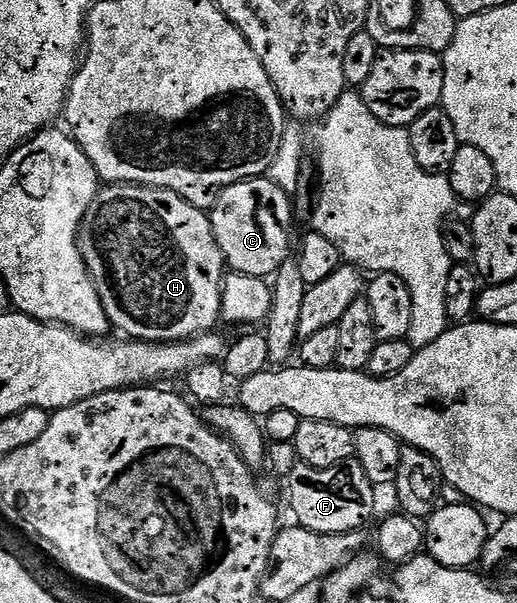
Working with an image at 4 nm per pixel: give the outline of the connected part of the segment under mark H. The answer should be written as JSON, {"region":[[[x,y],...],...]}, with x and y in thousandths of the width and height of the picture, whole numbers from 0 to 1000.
{"region":[[[211,305],[190,317],[176,335],[161,368],[153,373],[149,405],[157,411],[157,426],[180,463],[184,481],[191,488],[191,501],[199,501],[199,514],[207,521],[213,539],[226,544],[228,552],[275,567],[348,567],[369,564],[375,557],[404,554],[427,531],[427,469],[439,456],[439,439],[424,415],[424,401],[412,386],[404,358],[391,347],[369,342],[346,322],[321,312],[282,312],[279,305]]]}

